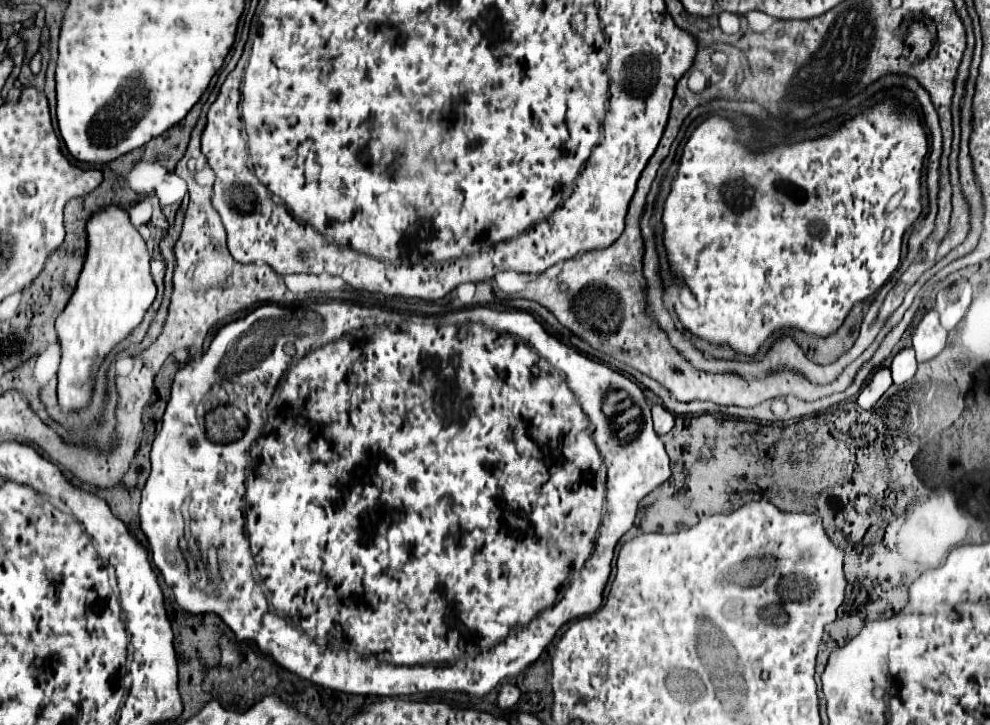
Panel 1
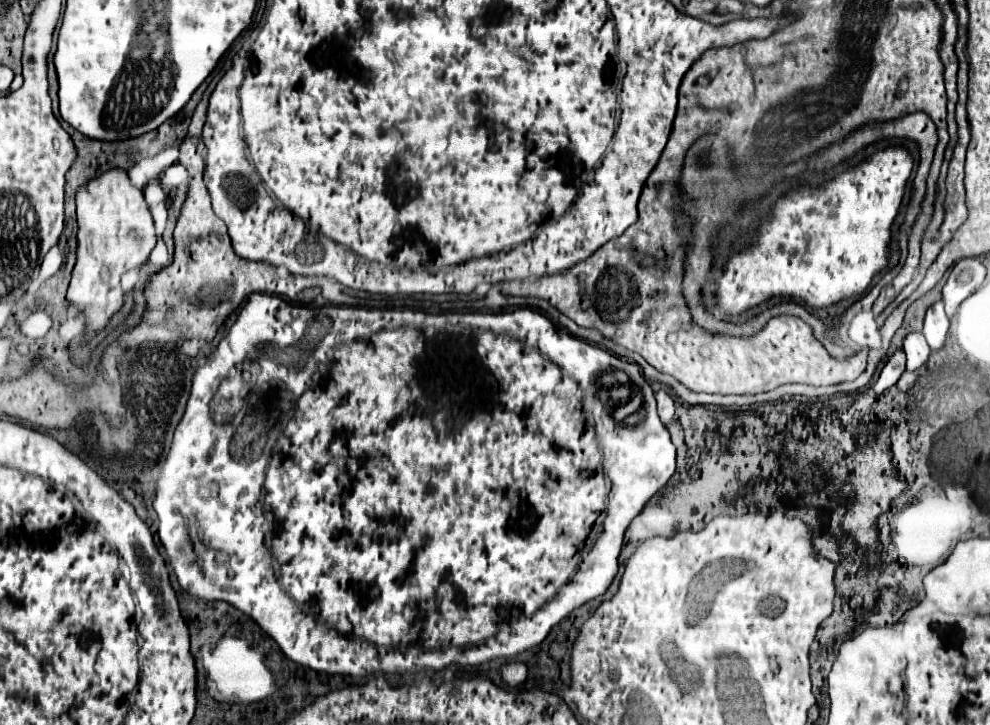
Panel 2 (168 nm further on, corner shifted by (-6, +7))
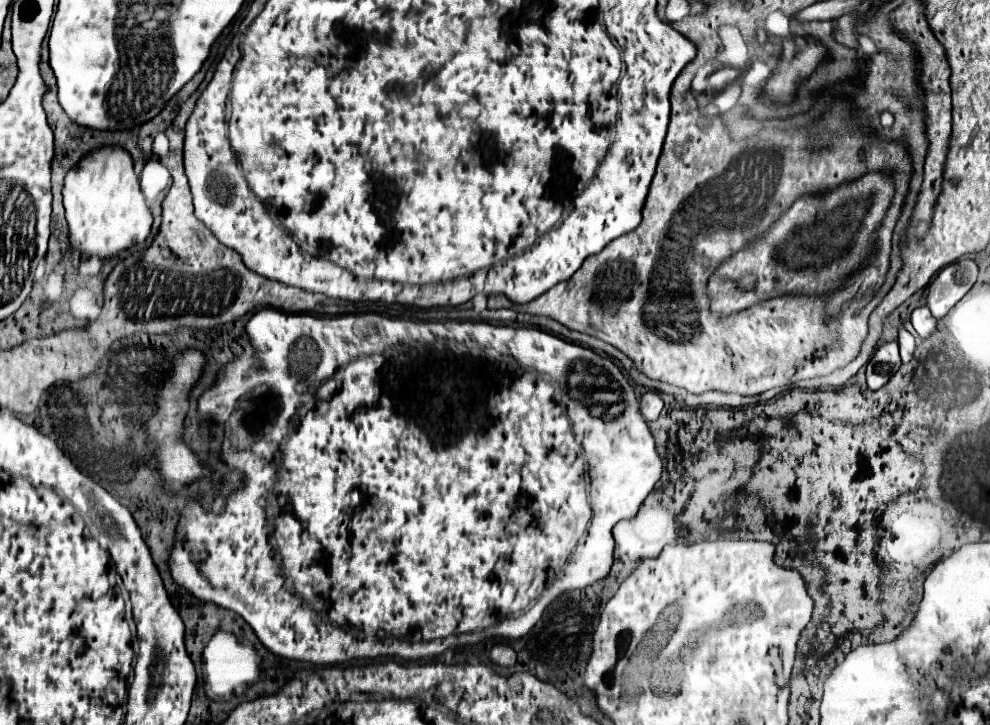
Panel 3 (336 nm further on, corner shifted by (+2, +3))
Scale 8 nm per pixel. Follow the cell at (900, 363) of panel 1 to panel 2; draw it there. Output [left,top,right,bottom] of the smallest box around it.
[903,332,931,370]

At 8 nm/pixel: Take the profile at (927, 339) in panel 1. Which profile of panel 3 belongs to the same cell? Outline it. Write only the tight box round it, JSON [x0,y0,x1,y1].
[911,306,935,338]

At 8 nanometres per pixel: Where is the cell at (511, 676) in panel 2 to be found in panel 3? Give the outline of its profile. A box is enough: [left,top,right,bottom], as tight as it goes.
[489,644,517,668]

